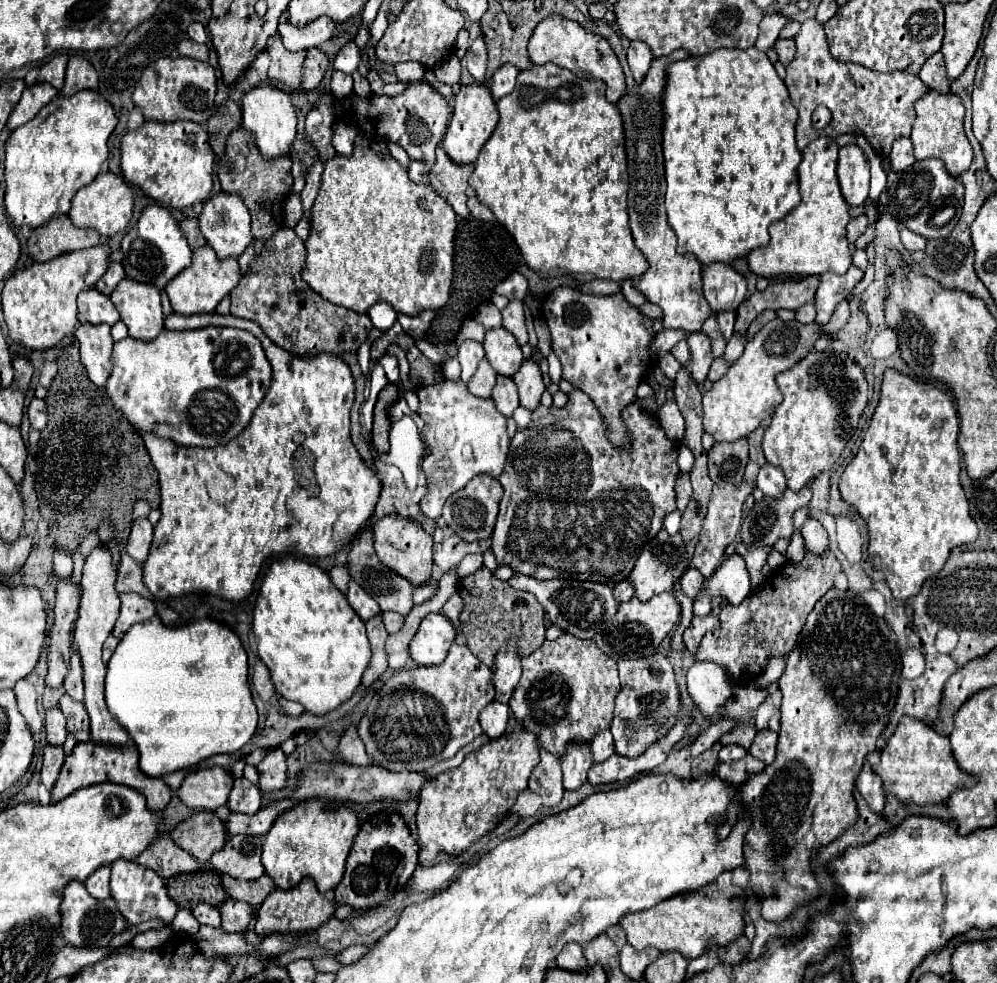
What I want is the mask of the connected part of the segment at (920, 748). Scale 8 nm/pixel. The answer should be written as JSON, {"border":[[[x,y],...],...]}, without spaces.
{"border":[[[912,717],[900,719],[898,729],[882,749],[880,763],[874,765],[874,771],[882,777],[886,793],[894,795],[898,801],[914,805],[944,803],[958,787],[972,787],[976,783],[954,761],[948,737],[940,735],[932,725]]]}

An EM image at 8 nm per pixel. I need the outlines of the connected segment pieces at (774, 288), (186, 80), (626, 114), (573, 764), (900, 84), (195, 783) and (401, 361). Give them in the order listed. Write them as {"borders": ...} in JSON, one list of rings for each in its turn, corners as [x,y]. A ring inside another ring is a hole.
{"borders":[[[[806,277],[802,281],[780,281],[770,283],[766,291],[756,291],[750,299],[742,303],[736,311],[736,331],[734,333],[746,333],[748,325],[766,309],[778,311],[778,309],[798,309],[804,303],[814,301],[818,287],[818,277]]],[[[186,57],[178,59],[158,59],[154,65],[146,67],[134,93],[132,101],[142,109],[144,121],[194,121],[206,125],[214,113],[216,95],[216,73],[214,67],[202,61],[192,61]]],[[[674,51],[666,57],[654,59],[648,75],[644,77],[642,83],[638,83],[632,91],[622,95],[622,99],[616,103],[622,119],[624,119],[624,137],[626,137],[626,157],[628,157],[628,173],[630,173],[630,191],[628,191],[628,213],[630,213],[630,227],[634,241],[638,249],[644,251],[644,255],[650,261],[650,269],[634,279],[634,287],[646,295],[648,301],[656,303],[664,311],[664,327],[666,329],[684,329],[686,333],[700,331],[702,321],[712,315],[712,309],[702,293],[702,265],[694,257],[684,257],[676,253],[676,237],[674,231],[670,229],[666,221],[666,211],[664,211],[664,191],[666,191],[666,181],[664,181],[664,155],[662,155],[662,125],[664,125],[664,113],[662,113],[662,93],[666,89],[666,69],[674,61],[684,61],[688,59],[688,51]]],[[[570,745],[566,757],[562,759],[564,789],[574,791],[588,781],[588,769],[592,765],[592,753],[588,745]]],[[[808,19],[802,23],[800,33],[794,37],[796,57],[786,65],[786,87],[790,91],[792,105],[798,109],[796,141],[798,149],[804,151],[808,143],[820,135],[836,139],[842,133],[862,133],[880,157],[890,155],[892,141],[898,137],[910,137],[912,123],[916,117],[914,103],[928,91],[920,77],[906,71],[878,73],[858,63],[838,61],[828,51],[828,41],[822,23]],[[818,105],[826,105],[832,111],[832,121],[824,131],[812,129],[812,111]]],[[[210,767],[188,775],[176,795],[192,809],[216,811],[218,807],[226,805],[232,783],[234,779],[230,771],[224,767]]],[[[396,343],[390,345],[388,352],[398,359],[398,365],[400,365],[400,377],[402,377],[402,385],[404,385],[404,389],[416,391],[412,385],[408,385],[408,361],[406,361],[406,353],[404,353]]]]}

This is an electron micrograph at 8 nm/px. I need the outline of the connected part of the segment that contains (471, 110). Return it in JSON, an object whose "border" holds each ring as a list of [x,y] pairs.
{"border":[[[482,83],[462,85],[458,95],[454,97],[454,113],[448,123],[448,131],[444,135],[442,147],[456,163],[474,163],[484,141],[492,135],[498,123],[498,109],[496,101],[490,97],[490,89]]]}

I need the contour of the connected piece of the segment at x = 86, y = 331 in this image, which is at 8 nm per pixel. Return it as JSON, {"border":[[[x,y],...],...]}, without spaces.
{"border":[[[80,325],[76,329],[76,339],[80,343],[80,361],[88,371],[94,385],[102,387],[112,371],[112,337],[110,325]]]}

